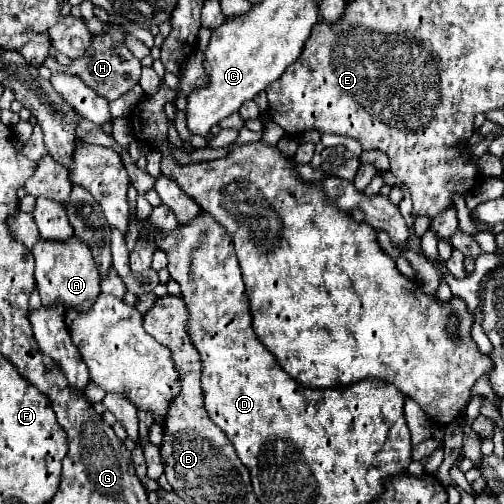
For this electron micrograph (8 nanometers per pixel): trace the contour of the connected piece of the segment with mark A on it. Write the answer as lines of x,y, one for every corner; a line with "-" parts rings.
37,241
31,253
35,257
35,279
39,295
43,299
43,307
61,303
65,309
75,309
79,313
87,313
93,307
97,295
101,293
101,277
95,269
87,245
79,241
71,241
71,245
55,245
55,241

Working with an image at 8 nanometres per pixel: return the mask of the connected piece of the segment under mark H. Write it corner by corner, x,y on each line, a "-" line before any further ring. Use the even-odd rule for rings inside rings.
113,27
105,35
95,35
91,49
87,49
83,57
75,59
73,65
67,69
107,101
115,101
119,95
123,95
135,83
139,83
139,77
141,77
141,61
123,45
123,37
125,35
119,27

